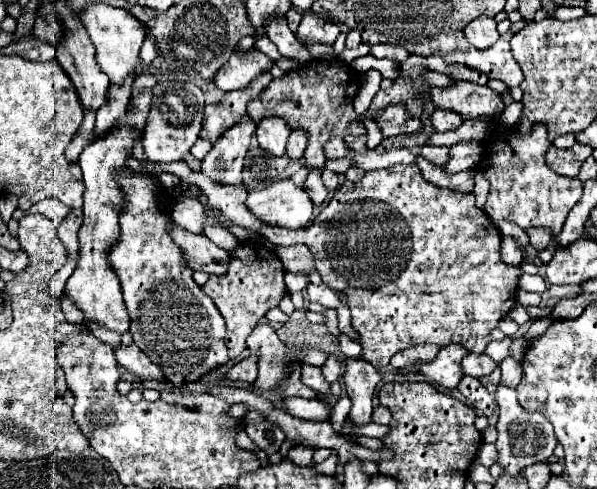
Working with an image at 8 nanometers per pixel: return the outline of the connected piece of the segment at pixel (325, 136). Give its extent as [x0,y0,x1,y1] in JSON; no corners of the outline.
[249,61,365,171]

